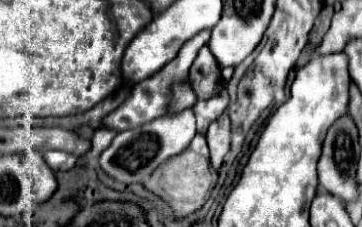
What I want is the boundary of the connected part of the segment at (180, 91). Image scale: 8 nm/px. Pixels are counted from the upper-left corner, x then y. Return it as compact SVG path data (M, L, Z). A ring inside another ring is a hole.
M190 83L172 87L172 109L170 109L172 113L188 109L188 107L194 107L194 103L196 103L196 95L194 95Z

